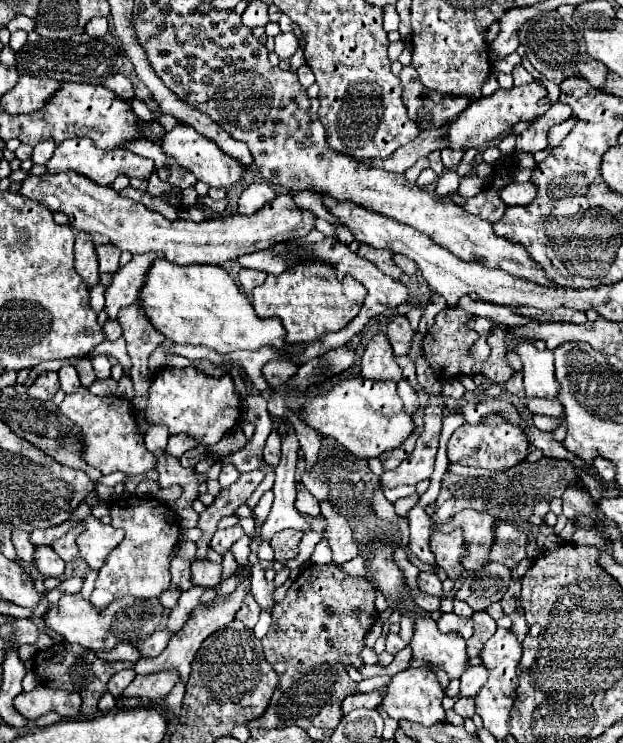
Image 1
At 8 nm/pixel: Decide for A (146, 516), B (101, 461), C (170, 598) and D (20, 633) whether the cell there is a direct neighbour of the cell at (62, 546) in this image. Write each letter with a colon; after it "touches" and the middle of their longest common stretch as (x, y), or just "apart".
A: apart
B: apart
C: apart
D: apart

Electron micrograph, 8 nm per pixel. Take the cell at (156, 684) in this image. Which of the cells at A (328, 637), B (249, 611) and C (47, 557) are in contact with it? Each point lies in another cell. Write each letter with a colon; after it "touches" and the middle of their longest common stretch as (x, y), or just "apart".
A: apart
B: apart
C: apart

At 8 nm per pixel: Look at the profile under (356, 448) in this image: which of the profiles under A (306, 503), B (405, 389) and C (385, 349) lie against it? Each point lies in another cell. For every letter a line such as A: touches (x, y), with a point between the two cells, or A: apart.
A: apart
B: touches (401, 400)
C: touches (377, 379)

